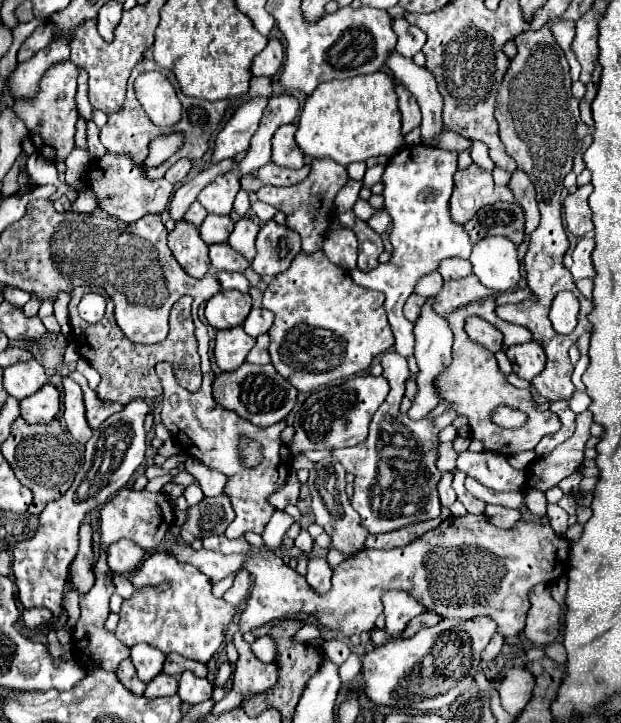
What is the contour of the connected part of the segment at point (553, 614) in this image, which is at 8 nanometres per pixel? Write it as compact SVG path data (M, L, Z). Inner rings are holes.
M538 584L530 592L530 612L526 618L524 634L530 642L538 646L554 644L560 636L562 628L562 608L552 598L548 584Z

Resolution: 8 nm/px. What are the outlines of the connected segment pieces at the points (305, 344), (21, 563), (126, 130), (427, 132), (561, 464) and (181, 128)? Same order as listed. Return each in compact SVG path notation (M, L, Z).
M322 250L312 254L300 254L286 272L278 274L274 282L268 284L262 304L276 314L274 324L268 332L272 338L272 366L300 392L310 392L326 382L364 372L378 354L384 354L394 344L384 310L384 294L354 284L350 274L344 272L340 266L332 264Z
M136 398L126 404L122 412L110 416L104 424L100 424L100 428L86 442L84 474L80 478L74 478L72 486L60 500L54 500L44 508L44 512L40 514L40 528L36 536L14 546L12 572L18 600L24 608L44 606L54 614L54 618L60 618L64 590L68 588L68 568L78 548L78 528L84 516L116 496L116 492L126 486L136 468L142 464L146 450L144 418L148 410L148 404L142 398Z
M142 58L142 60L134 66L134 70L132 70L132 74L130 74L130 78L128 78L128 92L126 92L124 108L118 110L118 112L114 112L114 114L110 114L110 116L108 116L108 122L100 128L100 142L104 144L106 150L116 152L116 154L124 154L124 152L126 152L126 154L130 154L138 164L142 164L142 162L146 160L150 140L154 140L156 136L160 136L160 128L156 128L156 126L148 120L144 108L140 108L140 102L138 102L138 98L136 98L136 94L134 94L134 86L132 86L134 80L136 80L136 76L138 76L140 72L146 72L146 70L158 70L158 72L162 72L162 74L172 74L172 72L160 68L152 58Z
M396 50L388 54L392 76L396 76L418 100L422 110L422 142L436 146L436 136L442 130L442 96L438 92L436 78L426 68L414 64L412 58L398 56Z
M588 410L578 414L574 436L556 446L554 452L544 460L536 458L528 464L526 468L528 486L536 486L542 492L546 492L566 476L574 474L584 462L584 448L590 438L590 424L592 424L592 414Z
M182 96L182 106L184 106L184 114L182 114L180 124L176 124L176 132L184 134L184 144L160 166L146 170L146 176L152 180L162 178L164 172L172 164L176 164L180 158L188 158L192 162L200 160L208 152L210 138L220 128L220 122L222 122L230 102L228 100L208 102L208 100L200 100L200 98Z

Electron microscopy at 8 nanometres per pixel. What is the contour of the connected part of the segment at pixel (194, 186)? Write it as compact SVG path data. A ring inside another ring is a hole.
M228 158L228 160L222 160L220 164L214 164L210 166L208 170L202 170L194 180L190 180L188 184L182 184L174 194L172 194L172 200L170 200L170 218L172 220L182 220L182 216L186 214L186 208L196 200L196 196L200 194L200 190L210 184L216 176L222 176L226 172L230 172L234 166L234 162Z

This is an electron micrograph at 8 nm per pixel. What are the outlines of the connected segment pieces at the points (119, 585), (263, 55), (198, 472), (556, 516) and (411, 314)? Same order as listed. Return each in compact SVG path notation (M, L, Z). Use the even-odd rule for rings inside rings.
M114 574L114 576L112 576L112 582L114 582L114 586L116 586L116 594L123 599L129 599L135 592L132 582L130 582L126 576Z
M270 38L268 46L254 58L252 74L254 76L268 76L268 78L272 78L280 70L282 62L284 62L284 48L282 48L280 40Z
M188 458L184 466L186 466L186 470L188 470L196 480L198 480L198 484L200 484L200 488L202 488L204 496L216 497L222 494L224 484L226 484L224 474L214 472L214 470L206 468L204 464L200 466L200 464L198 464L198 460L192 460L192 458Z
M550 504L546 516L550 518L550 526L554 528L554 532L556 532L558 536L564 536L566 530L568 530L568 522L566 522L566 520L568 520L568 514L566 514L558 504Z
M412 294L412 296L406 300L406 304L404 304L404 316L406 316L410 322L416 322L418 316L420 316L420 310L422 310L422 306L424 306L424 302L426 302L426 298Z

